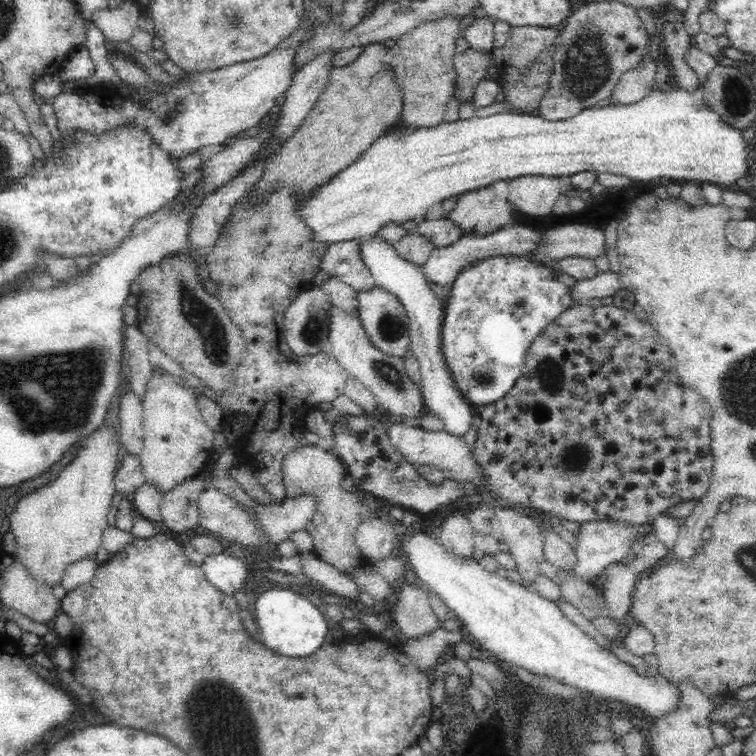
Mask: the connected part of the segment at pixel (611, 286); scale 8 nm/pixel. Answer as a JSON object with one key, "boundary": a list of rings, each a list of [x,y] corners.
{"boundary":[[[612,271],[598,273],[594,278],[577,282],[578,284],[571,288],[575,304],[587,303],[594,298],[612,298],[622,287],[619,273]]]}

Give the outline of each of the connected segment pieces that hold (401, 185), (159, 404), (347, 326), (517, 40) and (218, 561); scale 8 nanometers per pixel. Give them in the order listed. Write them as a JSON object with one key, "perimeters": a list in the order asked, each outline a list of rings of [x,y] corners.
{"perimeters":[[[[676,86],[673,87],[673,89],[670,92],[662,92],[661,90],[655,90],[650,94],[650,96],[644,97],[644,99],[639,100],[638,102],[632,103],[632,104],[622,104],[622,105],[608,105],[605,107],[592,107],[586,110],[583,110],[581,113],[578,113],[576,116],[570,117],[568,120],[563,120],[563,121],[558,121],[557,123],[550,122],[544,120],[544,118],[540,117],[539,114],[533,113],[533,114],[514,114],[512,112],[510,113],[499,113],[499,114],[494,114],[492,116],[488,117],[472,117],[469,118],[468,120],[464,119],[459,119],[455,122],[444,122],[442,121],[440,124],[436,124],[436,126],[430,126],[426,128],[416,128],[416,130],[403,130],[399,128],[394,128],[389,130],[386,134],[382,135],[380,138],[377,138],[371,145],[370,148],[367,148],[364,152],[356,158],[348,168],[342,169],[338,174],[334,174],[326,184],[320,184],[320,186],[316,186],[312,192],[302,192],[302,196],[298,196],[296,198],[296,215],[300,215],[302,219],[304,219],[304,223],[306,223],[306,227],[310,228],[310,233],[312,233],[312,236],[310,236],[310,241],[316,241],[316,242],[322,242],[322,243],[339,243],[339,242],[344,242],[344,241],[353,241],[357,240],[359,241],[360,239],[363,239],[364,237],[368,237],[371,235],[376,235],[377,232],[383,227],[386,226],[388,223],[394,223],[396,225],[403,225],[405,222],[408,222],[408,220],[411,220],[411,222],[417,222],[425,218],[427,211],[431,206],[434,206],[434,204],[441,203],[443,200],[446,200],[446,198],[450,198],[451,196],[456,196],[457,194],[464,194],[465,192],[470,192],[473,191],[474,189],[479,189],[479,188],[484,188],[487,187],[488,185],[492,185],[492,182],[496,182],[496,180],[507,180],[509,181],[510,179],[513,178],[518,178],[521,176],[548,176],[548,177],[560,177],[563,179],[567,179],[571,177],[573,174],[576,173],[583,173],[583,172],[588,172],[592,171],[596,174],[599,173],[608,173],[608,174],[618,174],[620,176],[627,176],[630,180],[632,181],[640,181],[640,182],[648,182],[648,180],[654,180],[655,178],[666,178],[666,179],[673,179],[673,180],[686,180],[688,182],[694,182],[697,184],[701,183],[712,183],[713,185],[718,185],[722,188],[735,188],[737,189],[737,181],[740,180],[741,178],[752,178],[752,174],[750,174],[749,167],[748,167],[748,155],[750,154],[750,147],[748,147],[748,144],[750,143],[751,136],[749,131],[742,131],[738,130],[737,128],[734,128],[733,126],[730,126],[729,124],[726,124],[721,119],[721,116],[717,113],[714,112],[709,106],[708,103],[706,103],[706,100],[704,99],[704,91],[703,87],[700,86],[696,88],[693,92],[688,92],[682,88],[677,88]]],[[[153,371],[150,374],[141,403],[145,441],[139,461],[146,483],[155,484],[164,494],[202,469],[214,447],[214,432],[200,414],[196,391],[185,387],[179,377],[170,373]]],[[[331,306],[327,309],[329,318],[329,336],[327,350],[335,357],[338,365],[347,371],[349,376],[358,379],[376,397],[380,406],[392,419],[399,416],[412,418],[424,406],[421,389],[416,387],[405,370],[401,358],[388,356],[377,350],[365,334],[360,320],[350,312]]],[[[561,26],[514,28],[510,31],[506,44],[501,49],[492,51],[493,59],[498,65],[503,63],[514,68],[526,68],[532,62],[532,58],[536,58],[555,44],[560,33]]],[[[223,552],[205,556],[201,568],[210,584],[230,595],[242,588],[248,575],[246,566],[240,559]]]]}

